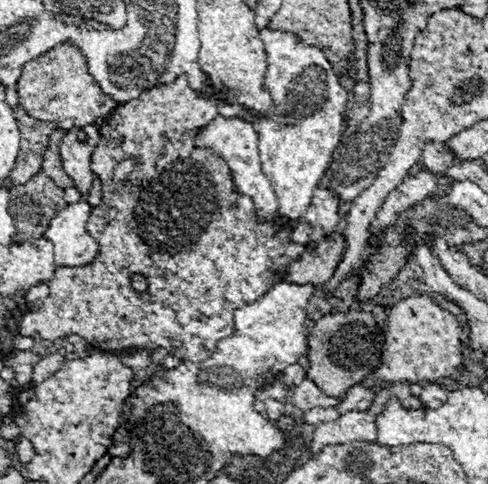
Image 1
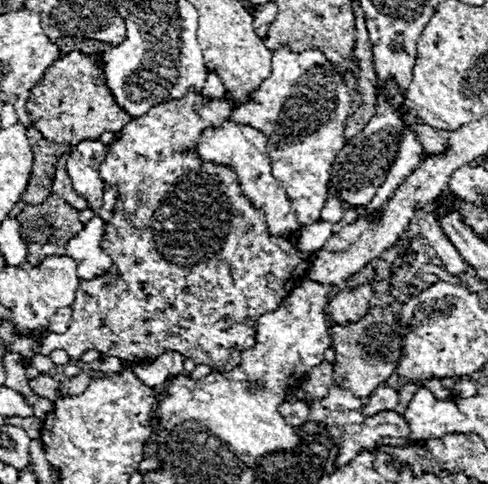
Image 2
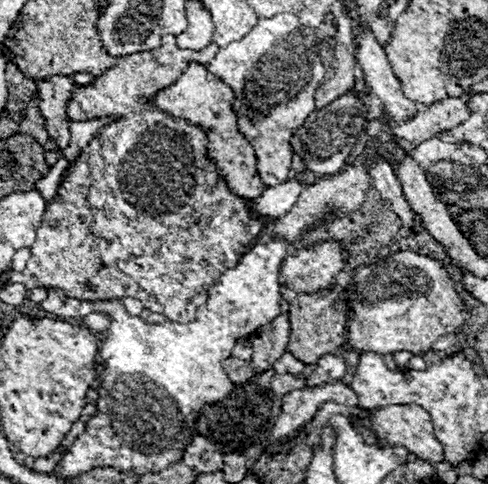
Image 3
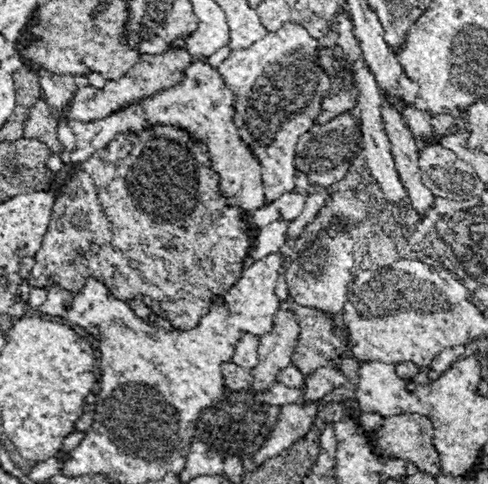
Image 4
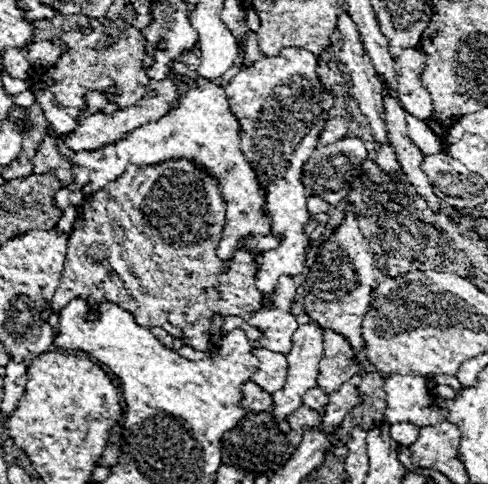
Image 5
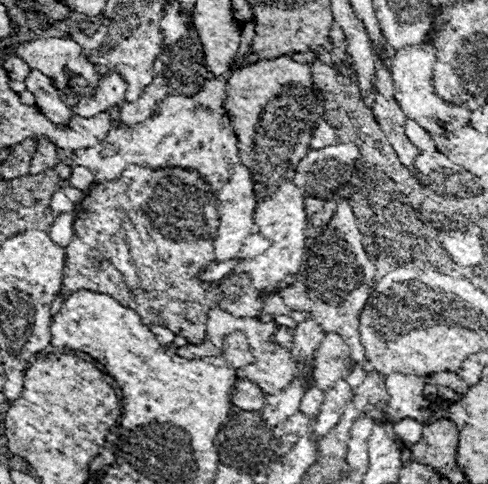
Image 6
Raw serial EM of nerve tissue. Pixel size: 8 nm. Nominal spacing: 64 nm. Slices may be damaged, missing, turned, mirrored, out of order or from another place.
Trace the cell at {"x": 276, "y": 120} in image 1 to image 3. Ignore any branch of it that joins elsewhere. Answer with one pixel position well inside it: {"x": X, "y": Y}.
{"x": 274, "y": 71}

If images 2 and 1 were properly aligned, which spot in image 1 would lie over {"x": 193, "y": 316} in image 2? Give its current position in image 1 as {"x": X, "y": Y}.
{"x": 170, "y": 304}

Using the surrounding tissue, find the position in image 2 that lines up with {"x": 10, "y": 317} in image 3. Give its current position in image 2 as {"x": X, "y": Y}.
{"x": 57, "y": 379}

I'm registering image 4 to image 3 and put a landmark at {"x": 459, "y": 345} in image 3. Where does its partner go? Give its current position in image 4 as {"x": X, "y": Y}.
{"x": 463, "y": 357}

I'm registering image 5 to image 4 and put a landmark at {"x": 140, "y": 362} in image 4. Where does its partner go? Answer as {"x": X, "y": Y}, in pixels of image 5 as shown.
{"x": 165, "y": 391}

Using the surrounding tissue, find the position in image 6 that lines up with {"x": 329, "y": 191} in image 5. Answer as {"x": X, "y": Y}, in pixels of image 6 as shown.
{"x": 329, "y": 191}

